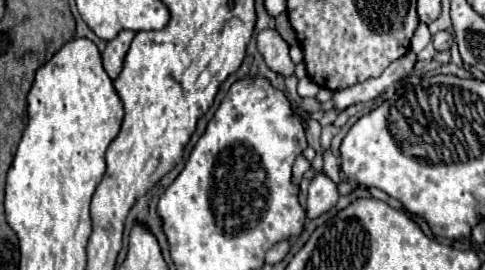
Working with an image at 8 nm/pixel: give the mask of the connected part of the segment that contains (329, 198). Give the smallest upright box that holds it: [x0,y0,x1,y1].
[308,173,338,217]

